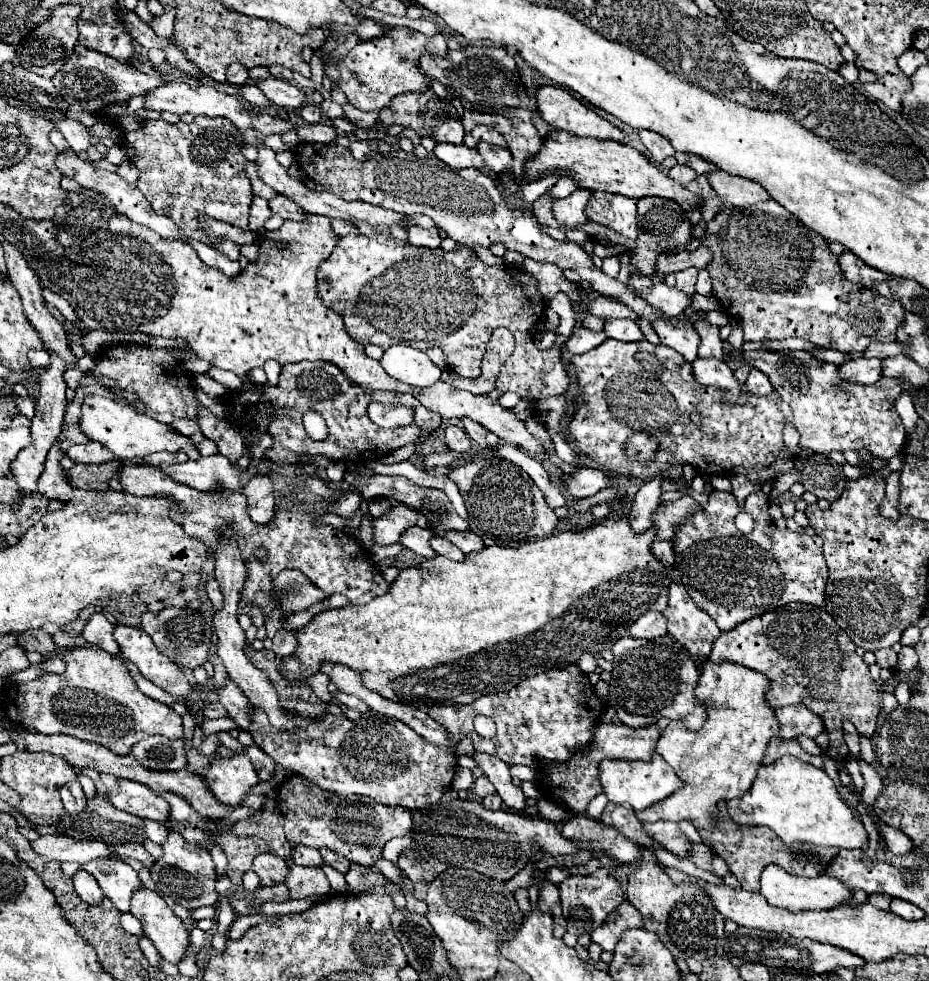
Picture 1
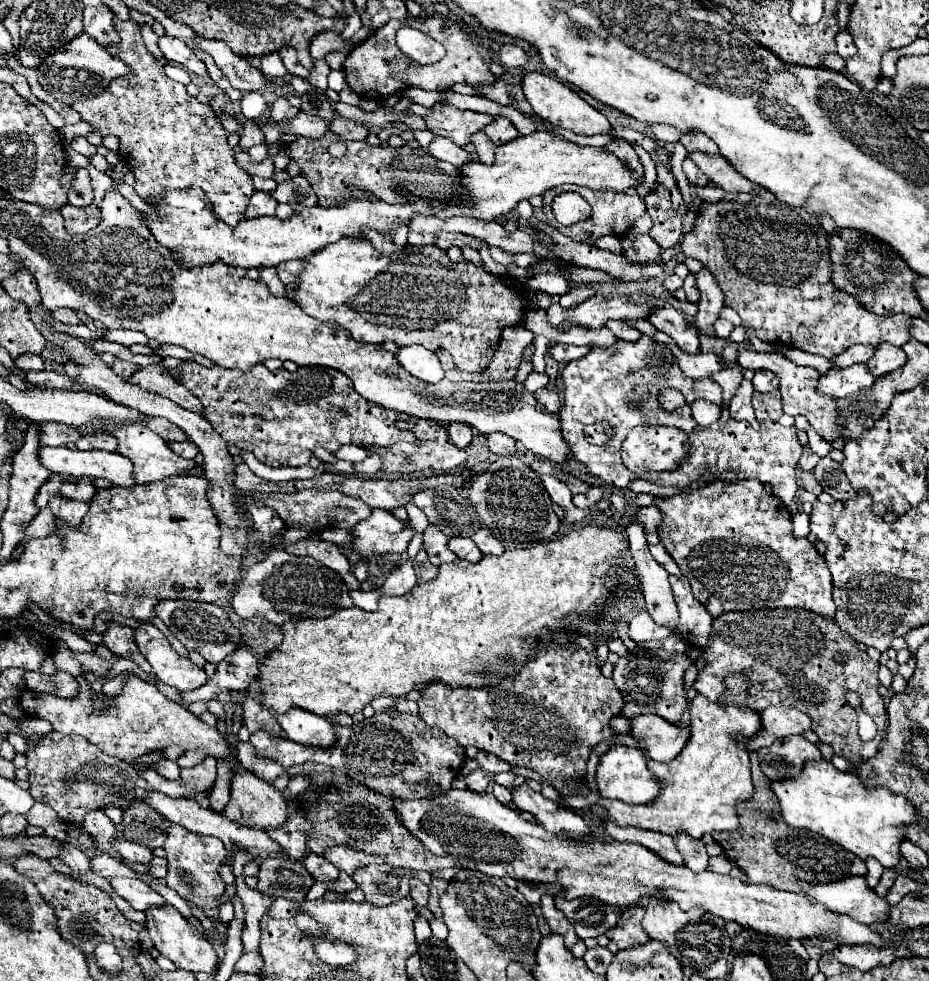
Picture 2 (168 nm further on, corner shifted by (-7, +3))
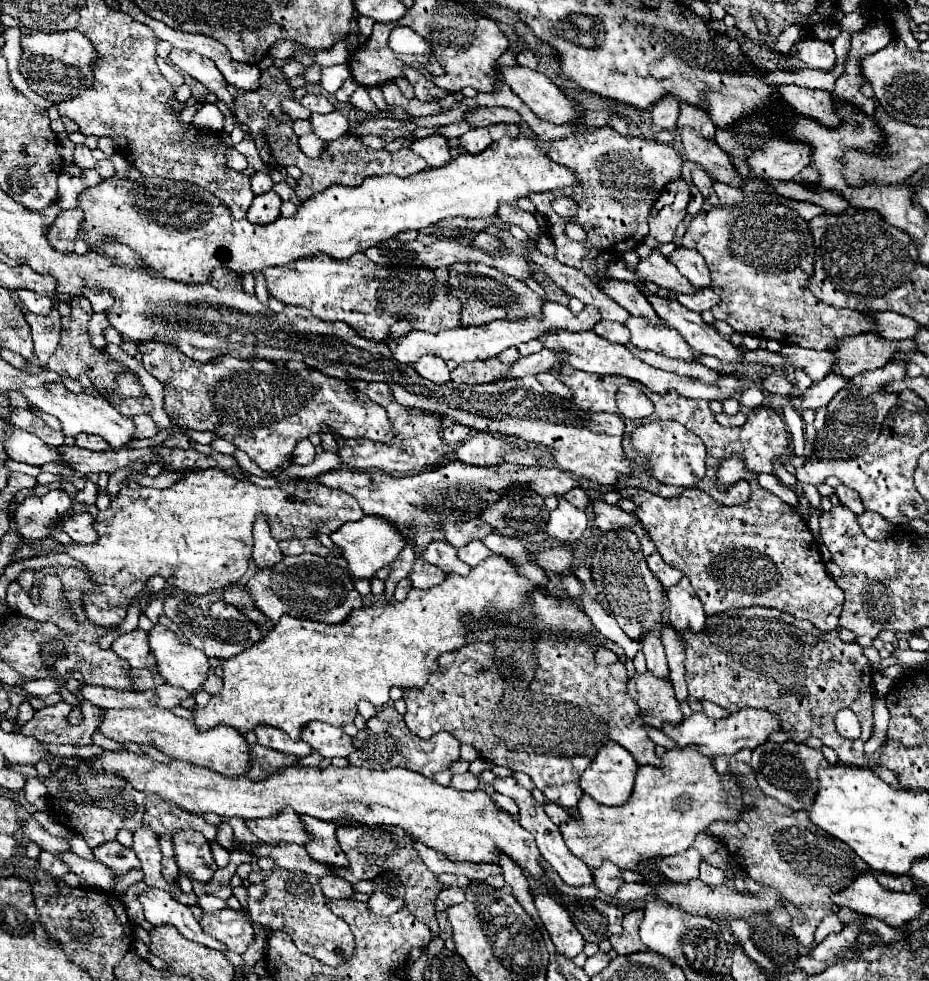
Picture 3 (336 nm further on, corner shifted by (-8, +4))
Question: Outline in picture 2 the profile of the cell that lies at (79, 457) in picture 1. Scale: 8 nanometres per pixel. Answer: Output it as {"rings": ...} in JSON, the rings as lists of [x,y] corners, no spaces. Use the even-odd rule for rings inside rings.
{"rings":[[[92,435],[92,437],[80,437],[76,441],[78,449],[104,449],[104,451],[116,451],[116,441],[110,435]]]}

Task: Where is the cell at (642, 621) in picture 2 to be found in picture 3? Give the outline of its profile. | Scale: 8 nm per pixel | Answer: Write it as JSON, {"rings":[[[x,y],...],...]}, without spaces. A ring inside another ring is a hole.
{"rings":[[[651,632],[651,634],[643,634],[641,638],[641,646],[643,646],[643,654],[647,658],[647,668],[659,676],[659,678],[667,678],[669,676],[669,668],[667,668],[667,658],[665,658],[665,650],[661,644],[661,638]]]}

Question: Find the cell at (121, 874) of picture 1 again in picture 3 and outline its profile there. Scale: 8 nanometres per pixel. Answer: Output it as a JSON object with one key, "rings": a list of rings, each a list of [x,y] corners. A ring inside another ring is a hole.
{"rings":[[[149,888],[147,892],[137,896],[137,902],[143,906],[145,918],[153,926],[157,926],[157,924],[173,924],[185,938],[189,938],[193,942],[199,942],[199,944],[203,944],[207,948],[225,950],[225,946],[221,942],[217,942],[215,938],[211,938],[209,934],[203,932],[199,922],[193,918],[189,906],[179,904],[167,892],[163,892],[159,888]]]}

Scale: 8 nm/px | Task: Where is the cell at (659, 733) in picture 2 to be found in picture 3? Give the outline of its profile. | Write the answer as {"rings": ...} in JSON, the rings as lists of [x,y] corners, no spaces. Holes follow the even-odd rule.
{"rings":[[[745,708],[739,710],[735,714],[731,714],[725,720],[711,720],[707,718],[703,712],[691,714],[689,718],[685,718],[679,726],[663,726],[661,728],[665,736],[669,736],[677,746],[689,746],[689,744],[697,744],[699,752],[705,756],[719,756],[719,754],[737,754],[743,748],[757,748],[761,744],[767,742],[767,738],[773,732],[781,730],[781,722],[779,716],[773,714],[771,710],[755,710],[755,708]]]}

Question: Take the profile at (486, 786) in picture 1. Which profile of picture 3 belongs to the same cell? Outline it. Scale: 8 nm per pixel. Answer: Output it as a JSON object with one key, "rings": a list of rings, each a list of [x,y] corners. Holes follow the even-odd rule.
{"rings":[[[471,772],[465,774],[455,774],[451,780],[451,786],[457,790],[477,790],[479,788],[479,778]]]}

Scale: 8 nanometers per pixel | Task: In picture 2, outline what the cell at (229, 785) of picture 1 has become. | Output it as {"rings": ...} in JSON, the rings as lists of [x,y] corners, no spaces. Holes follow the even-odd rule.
{"rings":[[[240,771],[232,779],[230,803],[224,809],[224,817],[228,817],[234,823],[240,823],[244,827],[270,831],[270,829],[276,829],[276,827],[280,827],[280,825],[286,823],[286,819],[288,819],[288,801],[268,781],[258,779],[250,771]]]}

